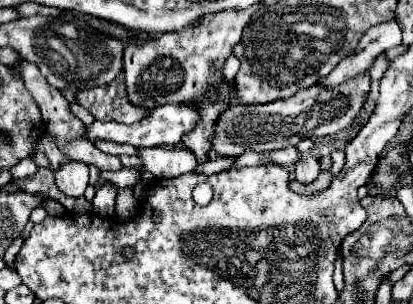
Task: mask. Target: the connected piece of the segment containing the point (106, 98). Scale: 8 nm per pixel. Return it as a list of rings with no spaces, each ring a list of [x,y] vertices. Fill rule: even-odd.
[[[122,73],[108,85],[82,89],[76,95],[76,101],[82,107],[86,107],[96,119],[134,123],[134,121],[140,121],[148,115],[148,111],[142,111],[142,109],[136,109],[134,105],[130,105],[128,97],[126,97],[126,85],[124,85]]]

